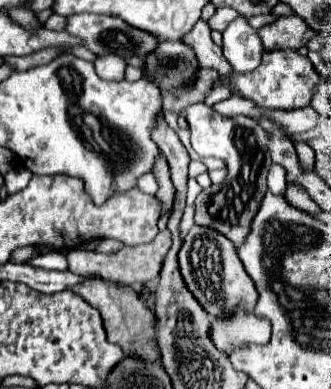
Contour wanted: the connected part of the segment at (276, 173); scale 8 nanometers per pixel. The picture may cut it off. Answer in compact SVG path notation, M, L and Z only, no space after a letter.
M278 164L270 166L270 172L268 172L268 190L272 194L284 194L284 190L286 190L286 172Z

